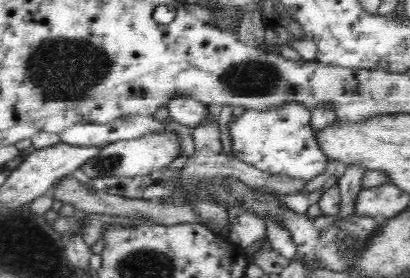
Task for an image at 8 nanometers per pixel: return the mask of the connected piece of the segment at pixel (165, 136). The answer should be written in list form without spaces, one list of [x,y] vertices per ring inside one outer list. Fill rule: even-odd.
[[[153,129],[147,131],[140,137],[133,137],[127,140],[117,140],[105,146],[105,150],[98,157],[93,158],[87,164],[81,166],[87,176],[117,174],[117,175],[138,175],[149,174],[152,170],[171,164],[175,158],[183,154],[183,136],[177,130]]]

